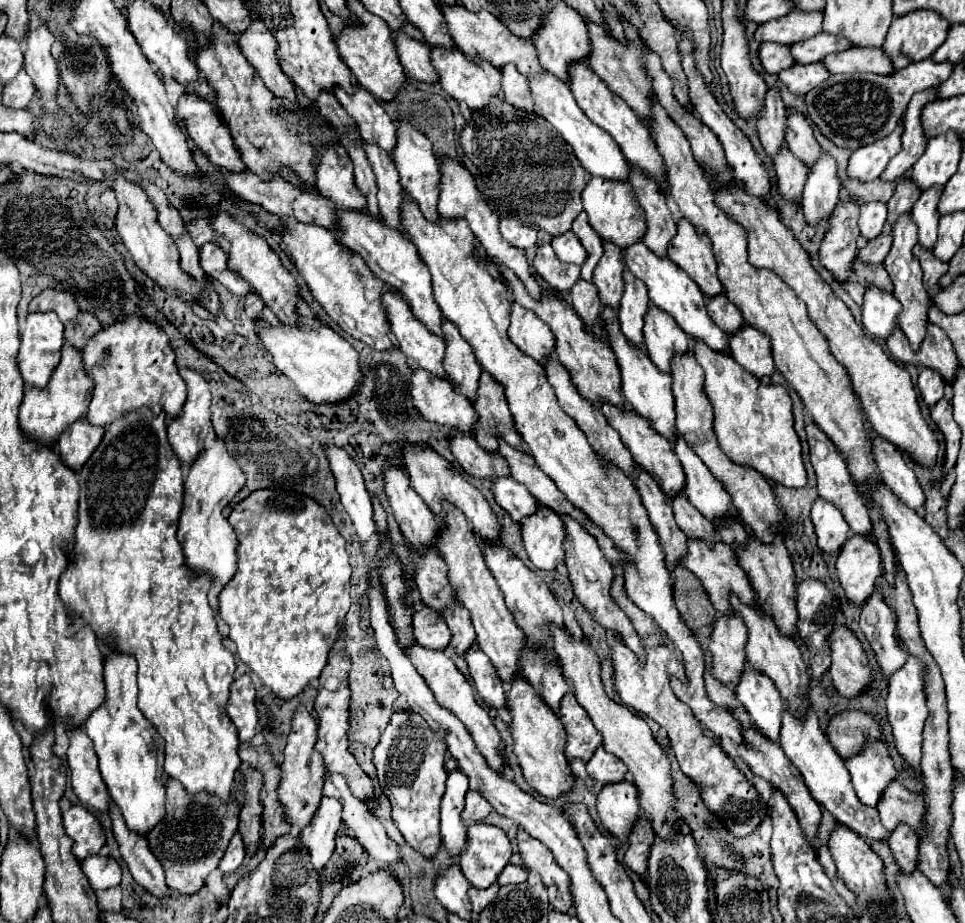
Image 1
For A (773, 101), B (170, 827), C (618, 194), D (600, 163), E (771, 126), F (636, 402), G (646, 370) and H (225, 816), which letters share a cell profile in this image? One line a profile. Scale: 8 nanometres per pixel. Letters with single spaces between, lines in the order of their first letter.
A E
B H
C
D
F G

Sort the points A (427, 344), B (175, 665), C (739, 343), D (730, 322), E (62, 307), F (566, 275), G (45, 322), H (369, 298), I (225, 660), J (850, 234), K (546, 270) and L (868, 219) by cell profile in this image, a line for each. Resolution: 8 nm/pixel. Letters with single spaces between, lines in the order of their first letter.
A
B I
C
D
E
F K
G
H
J
L

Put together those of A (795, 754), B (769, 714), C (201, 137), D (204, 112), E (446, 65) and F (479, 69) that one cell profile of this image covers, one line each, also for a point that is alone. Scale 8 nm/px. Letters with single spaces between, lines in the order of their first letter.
A
B
C D
E F

